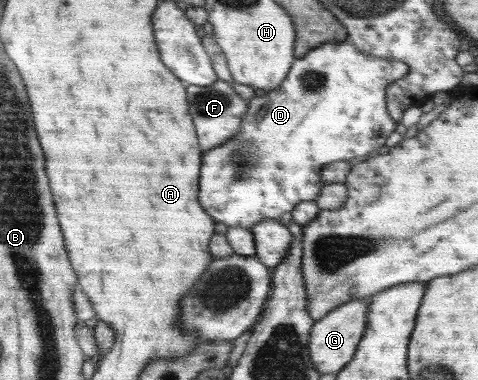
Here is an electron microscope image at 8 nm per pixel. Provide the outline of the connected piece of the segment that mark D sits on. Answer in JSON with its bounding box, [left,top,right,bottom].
[201,39,408,229]

